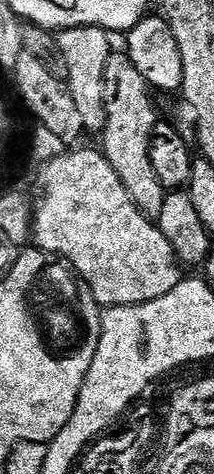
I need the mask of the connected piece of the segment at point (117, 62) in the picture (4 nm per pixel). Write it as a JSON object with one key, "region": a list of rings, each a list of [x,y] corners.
{"region":[[[113,52],[112,58],[106,63],[106,99],[108,100],[108,114],[106,127],[102,134],[102,152],[110,167],[118,171],[118,179],[122,179],[122,187],[134,199],[138,211],[150,219],[162,215],[162,203],[166,191],[162,183],[158,183],[158,175],[154,175],[154,167],[150,163],[150,139],[154,127],[158,123],[156,105],[152,102],[153,90],[138,75],[138,67],[130,63],[127,52]]]}

